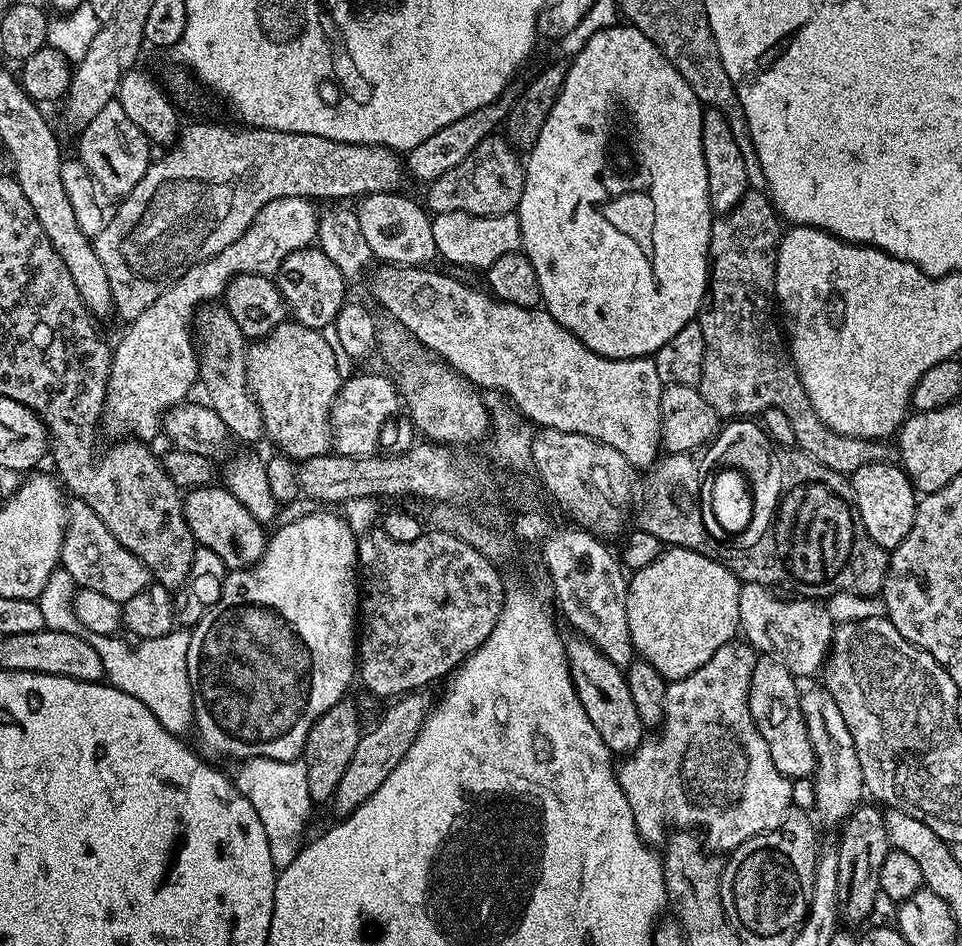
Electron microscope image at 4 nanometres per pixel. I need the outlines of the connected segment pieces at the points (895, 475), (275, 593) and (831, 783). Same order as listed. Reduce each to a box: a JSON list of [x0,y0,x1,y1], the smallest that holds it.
[[850,462,918,550],[186,510,360,762],[800,686,866,825]]

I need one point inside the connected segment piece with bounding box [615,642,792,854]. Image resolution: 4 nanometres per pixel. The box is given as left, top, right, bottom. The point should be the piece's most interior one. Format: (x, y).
(708, 768)

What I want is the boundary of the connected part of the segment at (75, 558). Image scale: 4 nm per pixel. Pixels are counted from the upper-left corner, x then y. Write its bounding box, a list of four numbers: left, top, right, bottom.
[60,498,150,605]

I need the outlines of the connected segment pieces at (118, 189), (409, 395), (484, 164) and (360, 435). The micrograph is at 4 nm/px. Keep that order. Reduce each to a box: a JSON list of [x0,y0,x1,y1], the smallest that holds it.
[[79,99,150,197],[388,339,490,446],[427,134,524,216],[332,376,402,456]]

